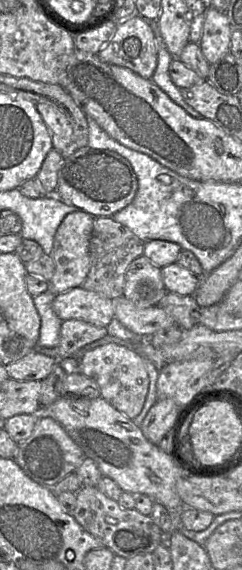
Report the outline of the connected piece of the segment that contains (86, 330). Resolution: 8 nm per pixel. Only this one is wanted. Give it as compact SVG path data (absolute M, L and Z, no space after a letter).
M83 320L62 321L58 344L60 358L79 356L80 361L83 348L107 334L106 327L95 326Z

